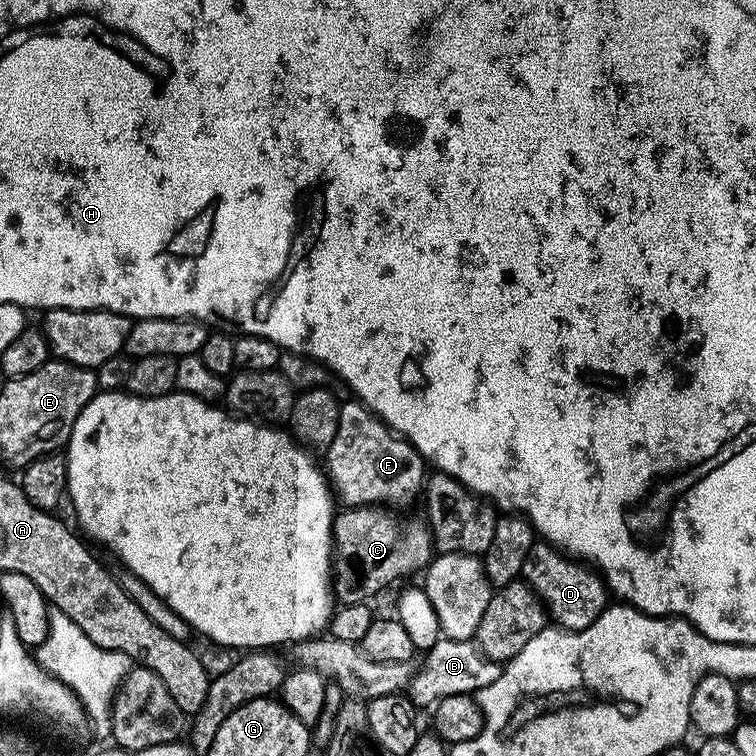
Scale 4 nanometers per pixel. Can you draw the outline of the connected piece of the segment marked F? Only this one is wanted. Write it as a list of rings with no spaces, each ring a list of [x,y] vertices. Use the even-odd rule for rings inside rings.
[[[355,398],[345,399],[340,405],[338,414],[338,434],[334,434],[334,442],[330,442],[326,453],[326,479],[339,503],[344,506],[374,504],[377,506],[400,506],[408,504],[421,495],[426,479],[426,461],[418,454],[418,450],[403,436],[392,431],[376,413]]]

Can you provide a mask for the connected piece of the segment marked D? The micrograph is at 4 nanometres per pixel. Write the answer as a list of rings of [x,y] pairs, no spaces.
[[[540,538],[530,546],[522,561],[520,579],[530,585],[544,603],[548,619],[566,632],[586,630],[610,607],[610,593],[603,575],[597,569],[565,554],[561,549]]]

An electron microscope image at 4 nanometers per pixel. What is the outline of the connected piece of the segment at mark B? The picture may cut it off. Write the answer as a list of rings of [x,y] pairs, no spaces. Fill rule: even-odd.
[[[441,638],[438,643],[427,649],[424,661],[413,671],[412,681],[406,689],[406,695],[417,706],[435,706],[442,698],[450,694],[479,694],[500,676],[501,661],[491,660],[472,640],[449,640]]]

